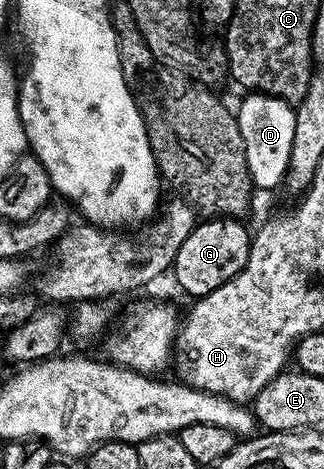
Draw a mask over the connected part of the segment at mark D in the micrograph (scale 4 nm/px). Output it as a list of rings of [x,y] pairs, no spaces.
[[[248,92],[247,98],[237,105],[241,139],[245,143],[245,159],[251,184],[256,190],[282,186],[289,167],[289,150],[293,147],[295,111],[286,101],[264,93]]]

